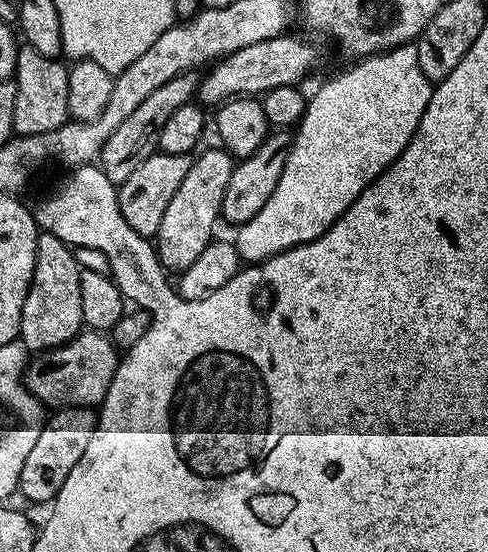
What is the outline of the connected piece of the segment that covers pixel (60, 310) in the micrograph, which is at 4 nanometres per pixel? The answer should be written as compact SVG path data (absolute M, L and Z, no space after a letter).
M39 232L36 267L32 275L32 283L28 287L28 295L24 299L24 311L18 332L27 350L55 349L83 332L80 305L81 274L82 269L74 258L74 249L60 239L56 239L54 233Z

